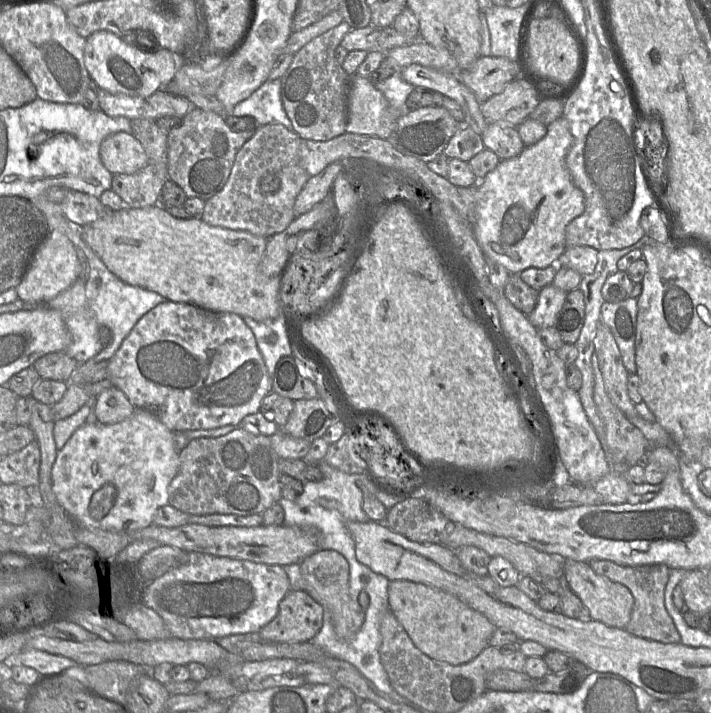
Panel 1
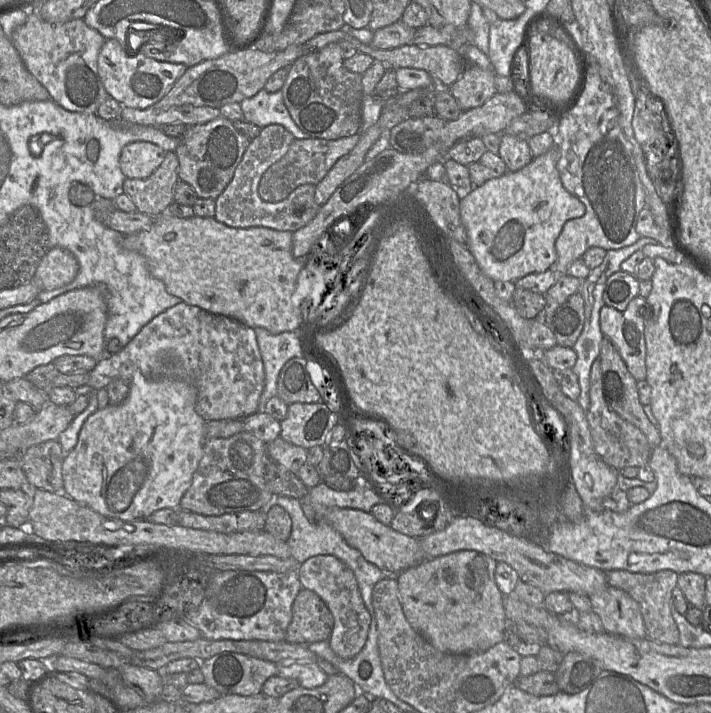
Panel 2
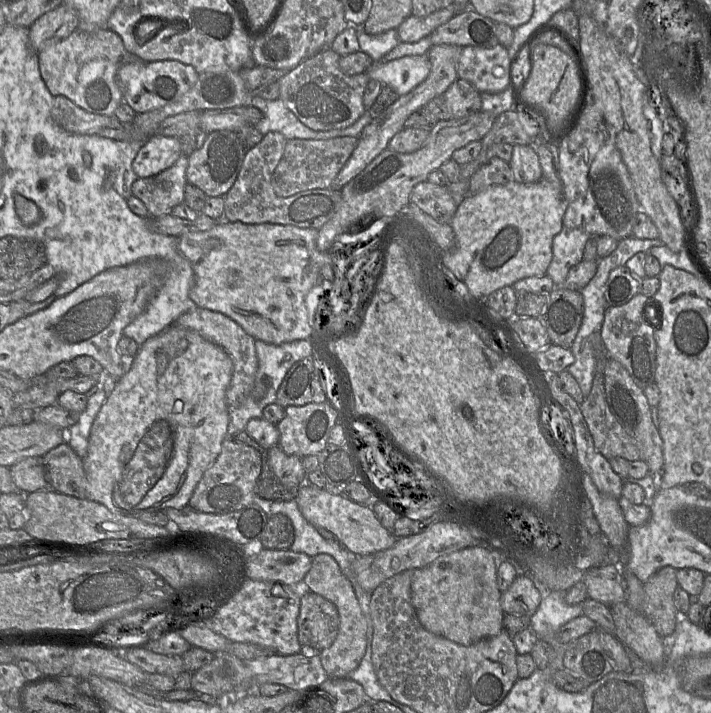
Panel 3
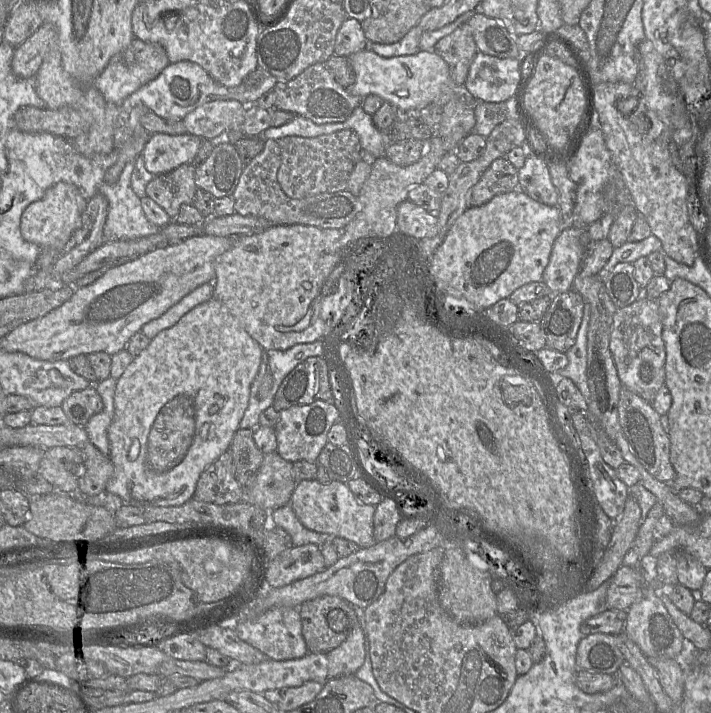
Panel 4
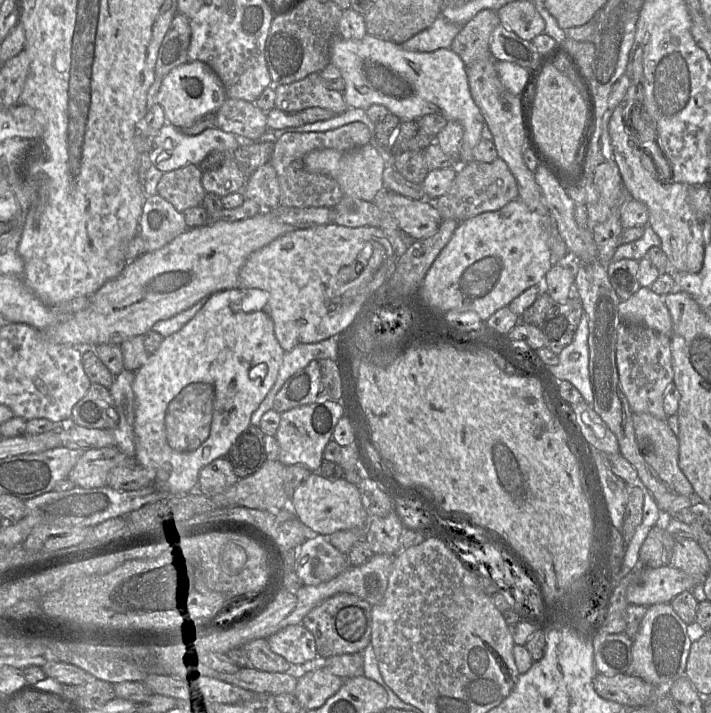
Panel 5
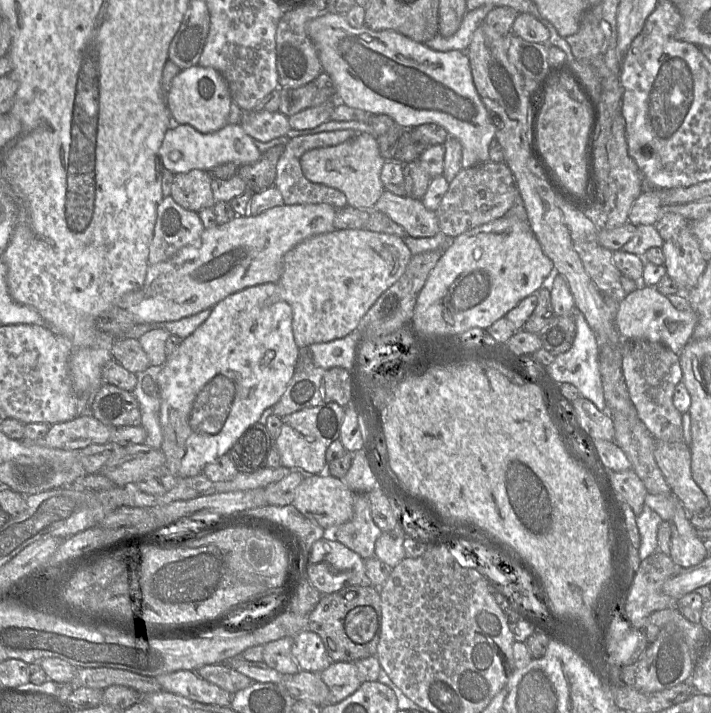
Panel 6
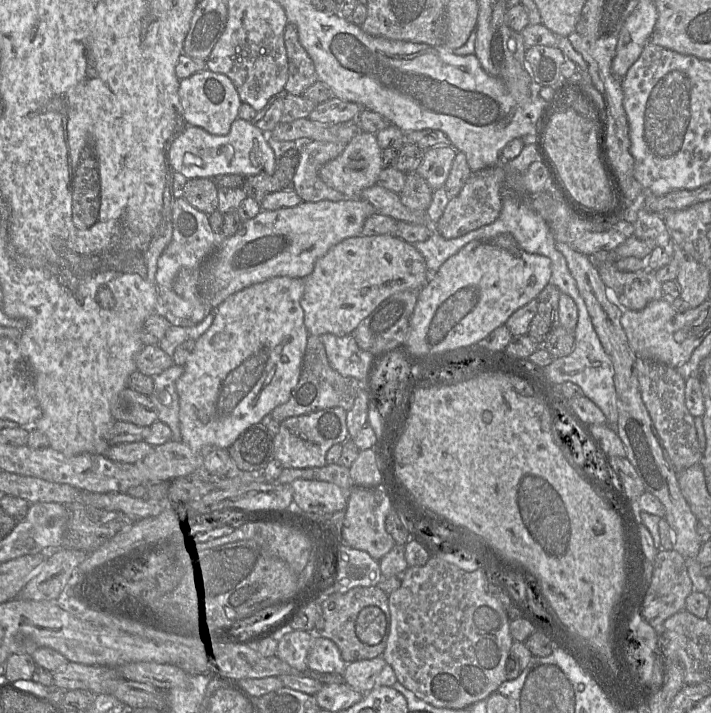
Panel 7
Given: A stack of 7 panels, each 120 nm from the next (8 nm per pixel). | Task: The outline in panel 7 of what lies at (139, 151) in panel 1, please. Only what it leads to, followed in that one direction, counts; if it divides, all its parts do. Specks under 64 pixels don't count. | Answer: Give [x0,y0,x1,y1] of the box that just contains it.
[168,118,276,179]

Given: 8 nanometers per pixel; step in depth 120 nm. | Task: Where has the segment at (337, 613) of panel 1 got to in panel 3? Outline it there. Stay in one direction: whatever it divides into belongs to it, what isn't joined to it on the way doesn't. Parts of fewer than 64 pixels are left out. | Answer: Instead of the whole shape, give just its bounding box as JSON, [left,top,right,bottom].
[303,554,367,678]

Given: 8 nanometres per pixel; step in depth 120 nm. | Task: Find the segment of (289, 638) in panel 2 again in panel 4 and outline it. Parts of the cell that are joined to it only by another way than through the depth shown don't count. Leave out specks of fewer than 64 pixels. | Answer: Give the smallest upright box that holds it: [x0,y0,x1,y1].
[298,595,359,654]

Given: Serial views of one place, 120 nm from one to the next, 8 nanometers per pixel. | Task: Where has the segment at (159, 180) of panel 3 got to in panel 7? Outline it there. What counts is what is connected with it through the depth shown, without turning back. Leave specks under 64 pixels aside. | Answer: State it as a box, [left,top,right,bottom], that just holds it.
[183,178,218,215]

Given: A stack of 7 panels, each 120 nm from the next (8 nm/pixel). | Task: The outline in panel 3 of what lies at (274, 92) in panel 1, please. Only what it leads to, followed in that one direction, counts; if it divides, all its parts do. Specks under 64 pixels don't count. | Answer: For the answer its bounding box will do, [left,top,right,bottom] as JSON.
[250,95,372,140]

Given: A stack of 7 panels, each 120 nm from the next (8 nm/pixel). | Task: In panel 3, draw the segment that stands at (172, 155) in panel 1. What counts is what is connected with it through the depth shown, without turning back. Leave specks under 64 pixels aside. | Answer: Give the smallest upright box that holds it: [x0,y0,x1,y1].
[187,130,246,197]

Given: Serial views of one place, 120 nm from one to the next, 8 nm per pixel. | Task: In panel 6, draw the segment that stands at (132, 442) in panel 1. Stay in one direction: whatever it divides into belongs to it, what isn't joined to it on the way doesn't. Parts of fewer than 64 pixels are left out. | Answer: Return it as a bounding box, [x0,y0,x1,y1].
[159,282,299,477]

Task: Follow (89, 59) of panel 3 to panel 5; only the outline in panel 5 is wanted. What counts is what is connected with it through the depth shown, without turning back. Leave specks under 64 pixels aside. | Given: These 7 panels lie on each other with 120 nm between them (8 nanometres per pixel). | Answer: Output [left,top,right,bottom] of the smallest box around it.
[155,13,191,77]

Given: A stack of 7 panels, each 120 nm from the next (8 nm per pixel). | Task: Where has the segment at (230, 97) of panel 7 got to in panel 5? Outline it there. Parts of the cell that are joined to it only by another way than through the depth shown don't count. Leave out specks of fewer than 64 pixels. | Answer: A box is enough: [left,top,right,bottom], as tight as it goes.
[158,61,226,128]

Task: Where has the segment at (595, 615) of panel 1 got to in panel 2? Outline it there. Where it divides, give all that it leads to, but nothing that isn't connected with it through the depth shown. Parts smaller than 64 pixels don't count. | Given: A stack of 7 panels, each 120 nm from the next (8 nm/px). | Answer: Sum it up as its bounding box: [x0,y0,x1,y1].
[589,586,646,639]

